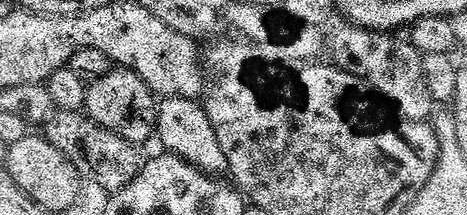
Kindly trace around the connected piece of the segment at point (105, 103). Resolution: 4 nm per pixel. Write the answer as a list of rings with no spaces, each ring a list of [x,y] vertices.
[[[113,68],[112,72],[88,85],[88,94],[83,108],[106,131],[122,135],[130,144],[144,147],[148,140],[153,140],[156,132],[157,94],[134,71]]]

